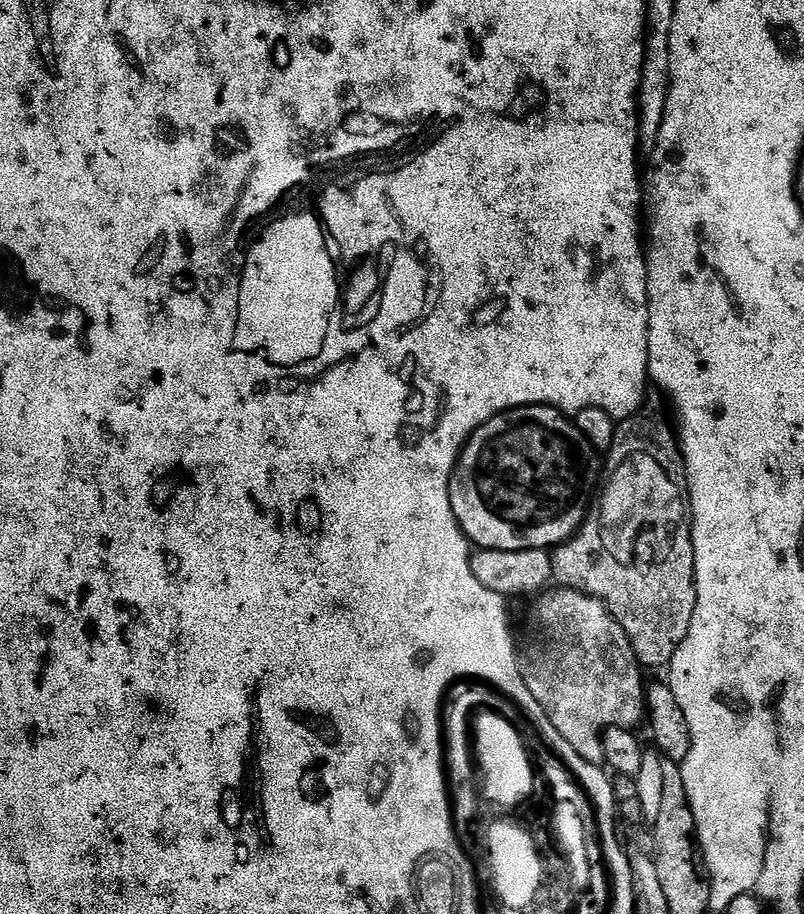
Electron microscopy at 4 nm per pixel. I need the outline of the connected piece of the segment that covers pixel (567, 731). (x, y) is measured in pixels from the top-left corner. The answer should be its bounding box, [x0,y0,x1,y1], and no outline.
[522,587,645,765]

